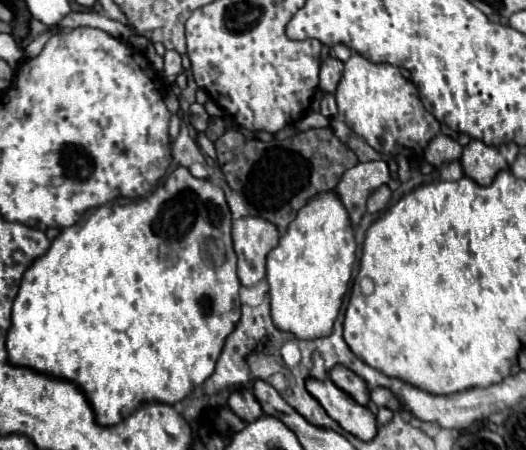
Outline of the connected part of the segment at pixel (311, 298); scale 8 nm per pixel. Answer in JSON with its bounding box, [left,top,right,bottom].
[266,191,354,341]

